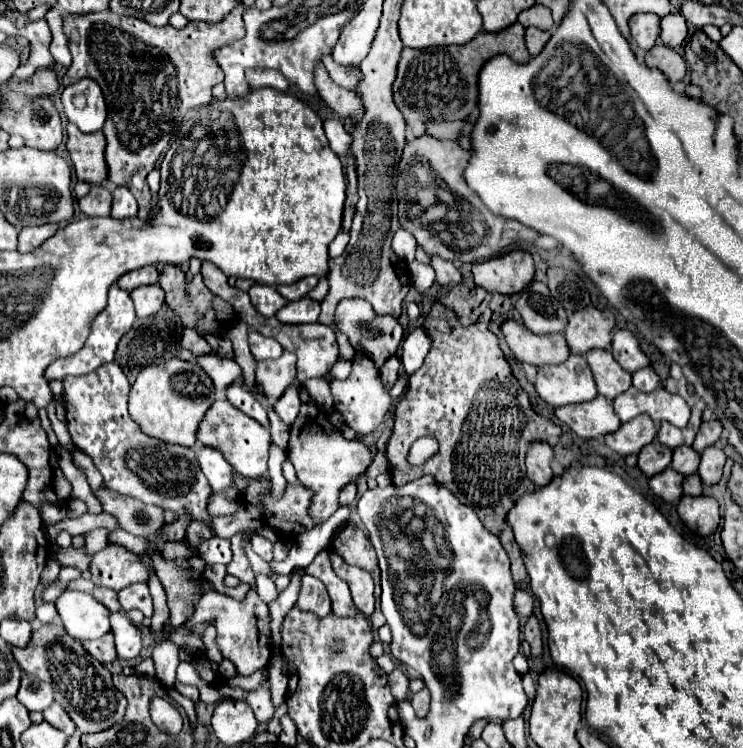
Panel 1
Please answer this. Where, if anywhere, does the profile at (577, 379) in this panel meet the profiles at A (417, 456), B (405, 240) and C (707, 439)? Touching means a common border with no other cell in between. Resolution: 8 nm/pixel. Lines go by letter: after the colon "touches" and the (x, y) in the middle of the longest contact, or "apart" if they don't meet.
A: apart
B: apart
C: apart

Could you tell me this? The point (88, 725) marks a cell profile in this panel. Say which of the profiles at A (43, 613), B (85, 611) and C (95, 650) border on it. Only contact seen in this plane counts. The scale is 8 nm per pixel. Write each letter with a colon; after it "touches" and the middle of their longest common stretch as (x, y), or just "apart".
A: touches (47, 623)
B: touches (67, 633)
C: touches (90, 654)

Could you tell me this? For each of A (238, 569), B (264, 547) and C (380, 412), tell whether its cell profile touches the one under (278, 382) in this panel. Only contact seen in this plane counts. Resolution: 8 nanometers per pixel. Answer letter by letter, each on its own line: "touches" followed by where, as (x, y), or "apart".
A: apart
B: apart
C: apart

